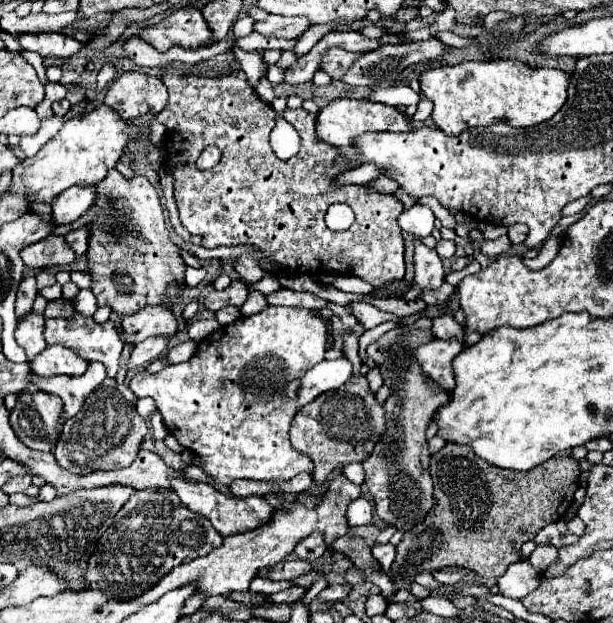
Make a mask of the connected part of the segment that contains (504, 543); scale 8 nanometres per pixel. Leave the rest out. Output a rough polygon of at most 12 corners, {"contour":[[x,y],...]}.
{"contour":[[431,456],[435,506],[391,580],[445,566],[491,580],[563,518],[579,462],[495,468]]}

